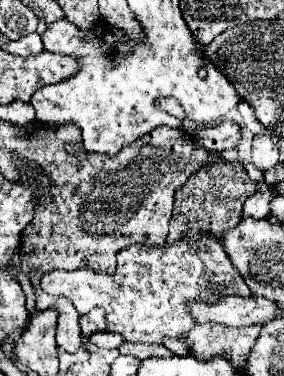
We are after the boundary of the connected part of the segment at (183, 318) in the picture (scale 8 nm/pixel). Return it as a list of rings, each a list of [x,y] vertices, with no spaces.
[[[186,231],[176,243],[164,243],[156,249],[132,245],[120,251],[114,275],[94,275],[90,269],[50,271],[40,281],[42,291],[62,295],[74,303],[80,315],[95,307],[104,307],[110,333],[118,333],[132,343],[162,343],[164,339],[182,339],[196,325],[188,313],[188,303],[212,303],[220,297],[250,297],[250,289],[230,263],[222,243],[208,231]]]

